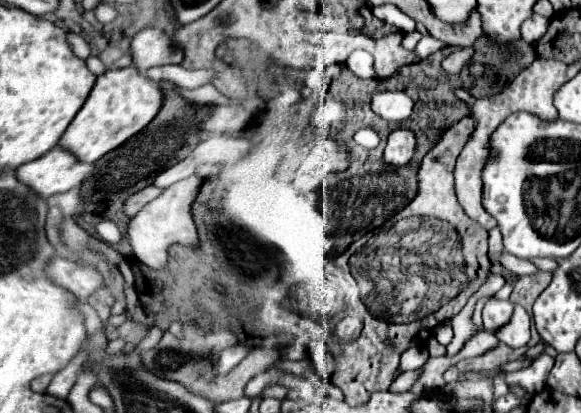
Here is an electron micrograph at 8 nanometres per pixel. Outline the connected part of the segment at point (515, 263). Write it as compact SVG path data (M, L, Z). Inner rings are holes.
M508 252L502 253L500 263L517 275L531 275L539 271L539 269L530 261L517 258Z

